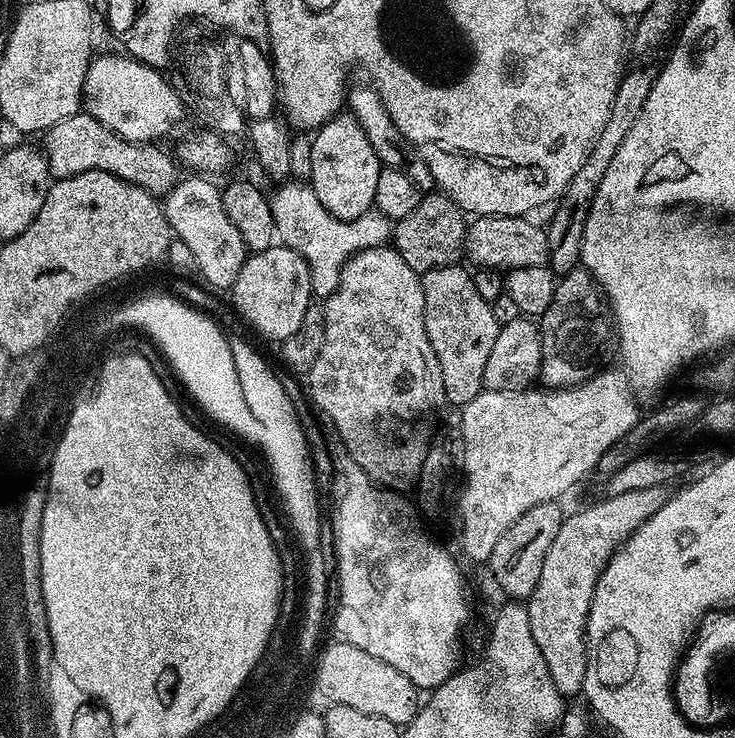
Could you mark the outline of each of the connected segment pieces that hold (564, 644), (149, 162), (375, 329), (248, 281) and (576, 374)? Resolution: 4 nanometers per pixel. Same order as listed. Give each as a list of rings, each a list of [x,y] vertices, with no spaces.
[[[650,486],[646,490],[630,490],[629,492],[617,492],[605,495],[605,500],[576,512],[573,516],[565,515],[561,522],[561,528],[554,540],[550,542],[550,548],[542,563],[542,572],[538,577],[538,584],[534,586],[531,596],[526,600],[528,606],[528,621],[530,622],[530,634],[534,634],[534,642],[538,642],[538,650],[542,650],[542,658],[546,658],[546,670],[554,682],[554,686],[565,698],[579,697],[584,690],[586,678],[586,622],[590,614],[590,602],[594,596],[594,586],[602,574],[602,570],[610,561],[616,549],[632,536],[638,526],[642,526],[668,501],[670,492],[664,486]]]
[[[83,110],[49,128],[43,133],[42,139],[42,151],[48,159],[48,168],[57,180],[82,174],[86,170],[106,170],[128,184],[151,192],[157,198],[167,196],[178,182],[178,164],[171,151],[163,152],[160,149],[163,147],[156,144],[135,144],[124,140]]]
[[[381,246],[378,248],[367,248],[361,252],[355,252],[344,263],[344,269],[340,271],[340,281],[338,290],[330,294],[322,304],[324,309],[324,341],[322,350],[318,358],[314,358],[314,366],[309,370],[306,377],[306,392],[311,403],[317,409],[328,415],[330,423],[336,427],[336,432],[340,435],[343,451],[362,466],[362,470],[367,476],[384,486],[391,486],[400,490],[403,484],[415,481],[420,475],[420,467],[426,458],[430,445],[433,443],[432,431],[436,428],[436,415],[440,412],[440,407],[445,407],[444,387],[442,386],[442,370],[438,366],[438,358],[430,346],[430,338],[426,338],[426,318],[424,317],[424,291],[420,285],[421,273],[410,270],[406,262],[402,262],[402,254],[398,254],[395,247]]]
[[[273,246],[254,252],[245,260],[238,278],[230,289],[240,316],[260,336],[283,342],[290,334],[298,334],[304,325],[306,310],[314,302],[310,266],[302,254],[283,246]]]
[[[584,267],[571,268],[557,279],[554,298],[550,306],[538,317],[540,341],[542,342],[542,362],[540,363],[539,383],[546,388],[573,388],[585,384],[592,376],[601,371],[608,351],[614,348],[614,321],[606,303],[606,297]]]

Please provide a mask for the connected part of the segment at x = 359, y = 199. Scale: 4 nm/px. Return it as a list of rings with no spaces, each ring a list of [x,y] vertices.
[[[337,114],[321,128],[315,129],[311,141],[310,183],[314,194],[318,194],[318,202],[322,202],[322,206],[326,206],[326,210],[330,210],[330,214],[334,214],[334,218],[339,220],[353,220],[373,211],[374,190],[378,187],[378,174],[382,165],[378,154],[374,154],[374,146],[370,146],[370,141],[366,138],[360,123],[350,114]]]

